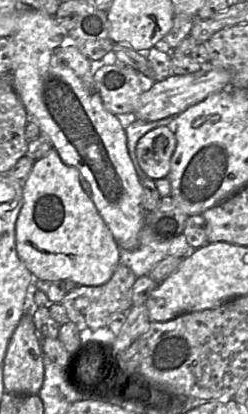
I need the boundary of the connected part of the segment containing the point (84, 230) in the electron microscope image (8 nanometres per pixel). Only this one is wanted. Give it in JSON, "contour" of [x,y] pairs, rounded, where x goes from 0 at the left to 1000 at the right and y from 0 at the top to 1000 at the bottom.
{"contour":[[[210,357],[173,382],[141,389],[121,420],[101,437],[93,437],[93,498],[65,536],[65,599],[81,626],[149,676],[290,676],[335,691],[403,691],[448,674],[468,647],[484,638],[480,594],[456,563],[395,512],[379,488],[331,454],[323,442],[327,425],[327,418],[302,403],[262,396],[230,362]]]}

